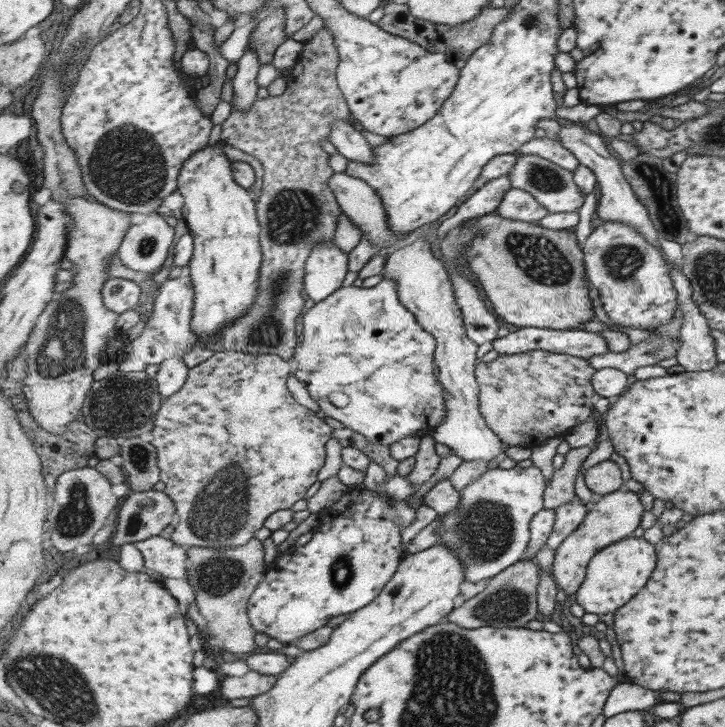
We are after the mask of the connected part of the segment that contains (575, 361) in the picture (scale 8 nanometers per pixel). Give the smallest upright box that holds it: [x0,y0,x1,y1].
[476,350,596,446]

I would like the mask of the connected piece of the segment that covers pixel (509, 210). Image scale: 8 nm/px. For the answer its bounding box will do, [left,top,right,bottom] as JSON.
[497,188,550,222]

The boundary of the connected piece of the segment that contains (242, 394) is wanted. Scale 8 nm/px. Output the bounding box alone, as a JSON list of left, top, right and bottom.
[151,351,334,548]

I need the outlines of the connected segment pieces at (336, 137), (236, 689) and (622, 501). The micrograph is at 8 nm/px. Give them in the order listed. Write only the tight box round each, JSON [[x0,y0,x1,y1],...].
[[329,120,374,163],[220,671,278,699],[552,489,645,594]]

